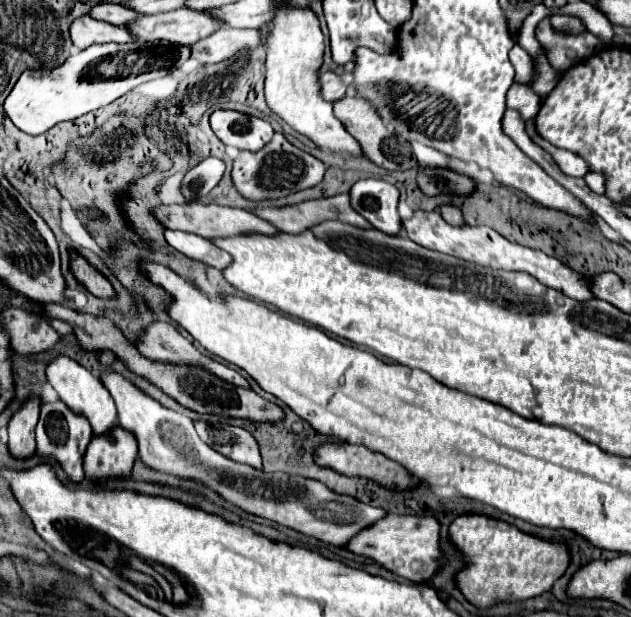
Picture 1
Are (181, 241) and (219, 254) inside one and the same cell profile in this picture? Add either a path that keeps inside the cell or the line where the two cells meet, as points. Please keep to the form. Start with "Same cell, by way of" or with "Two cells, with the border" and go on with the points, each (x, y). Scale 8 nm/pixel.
Same cell, by way of (200, 247)

